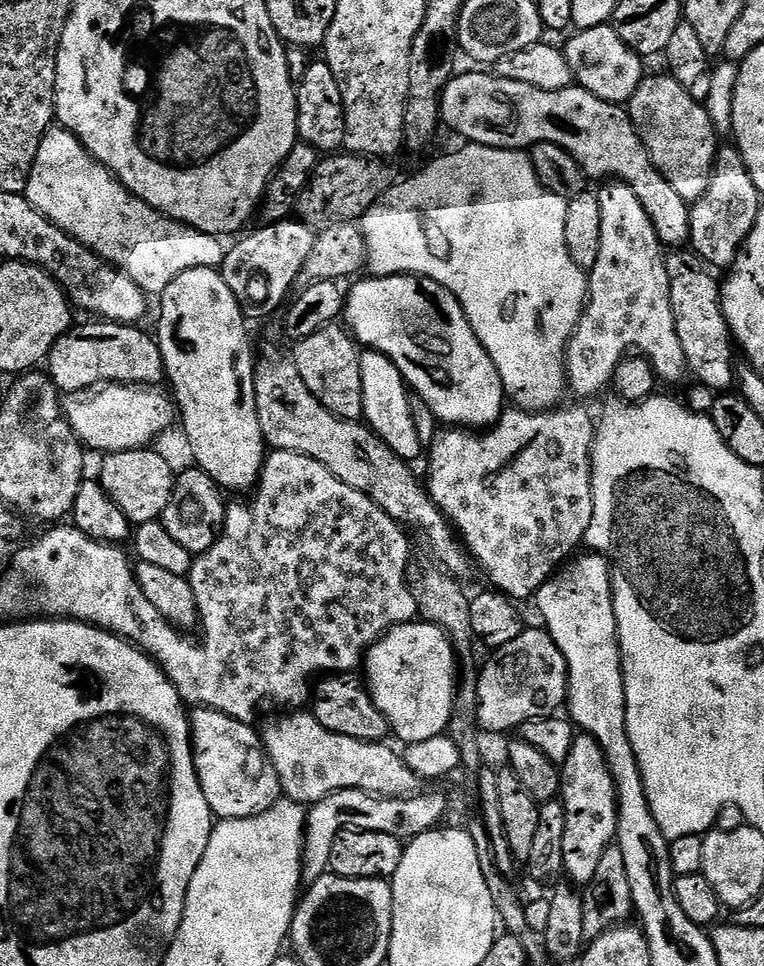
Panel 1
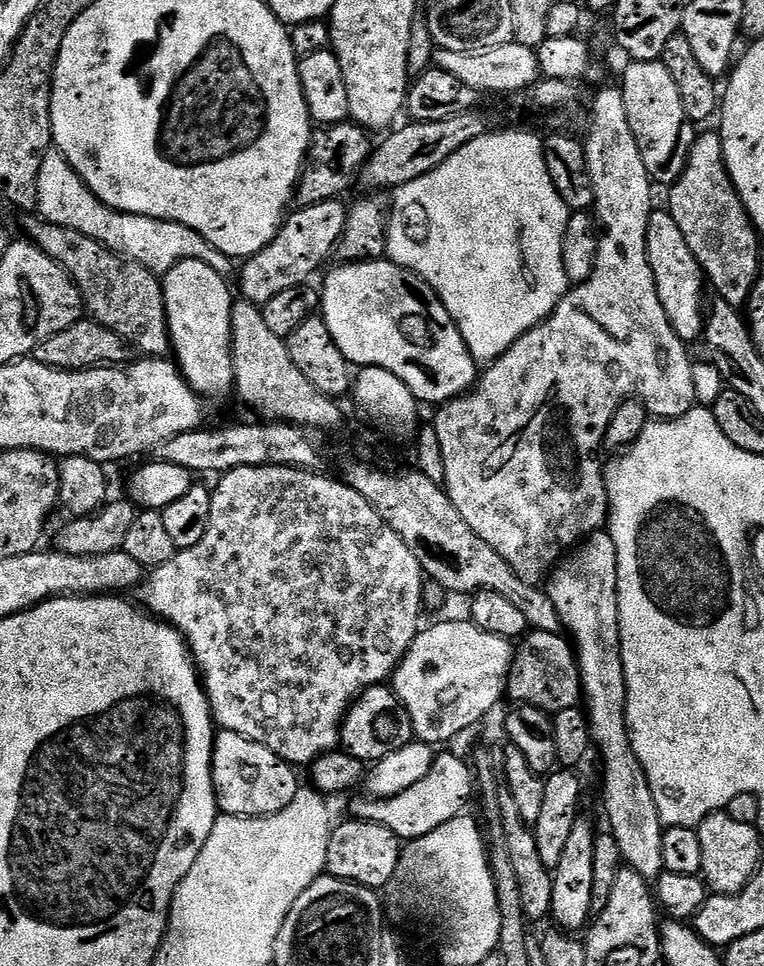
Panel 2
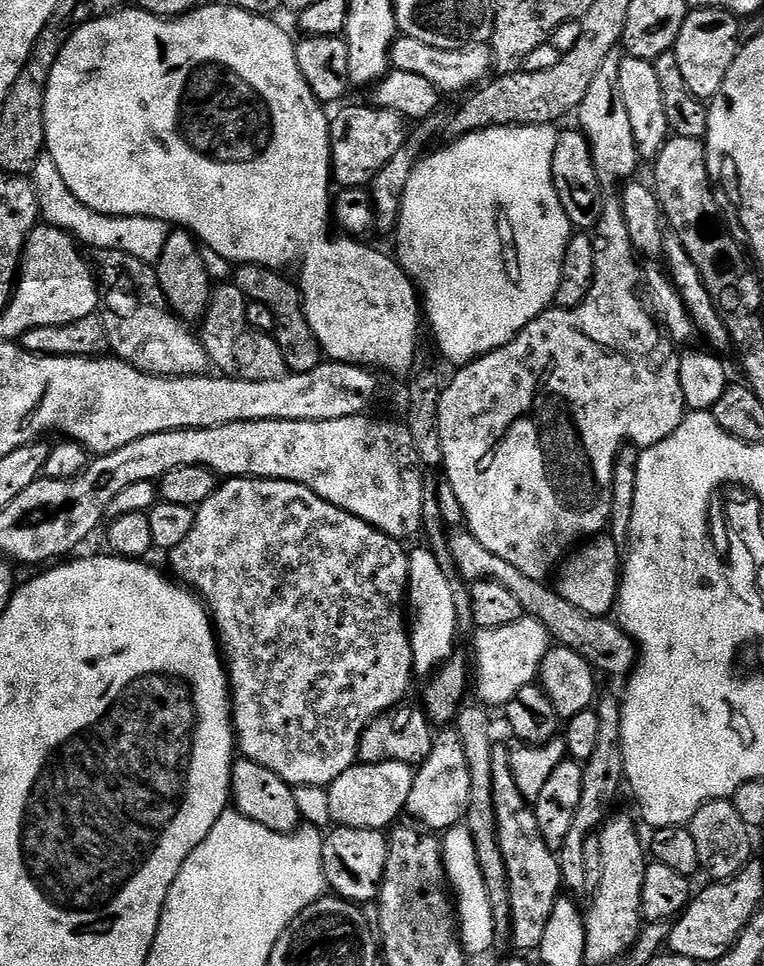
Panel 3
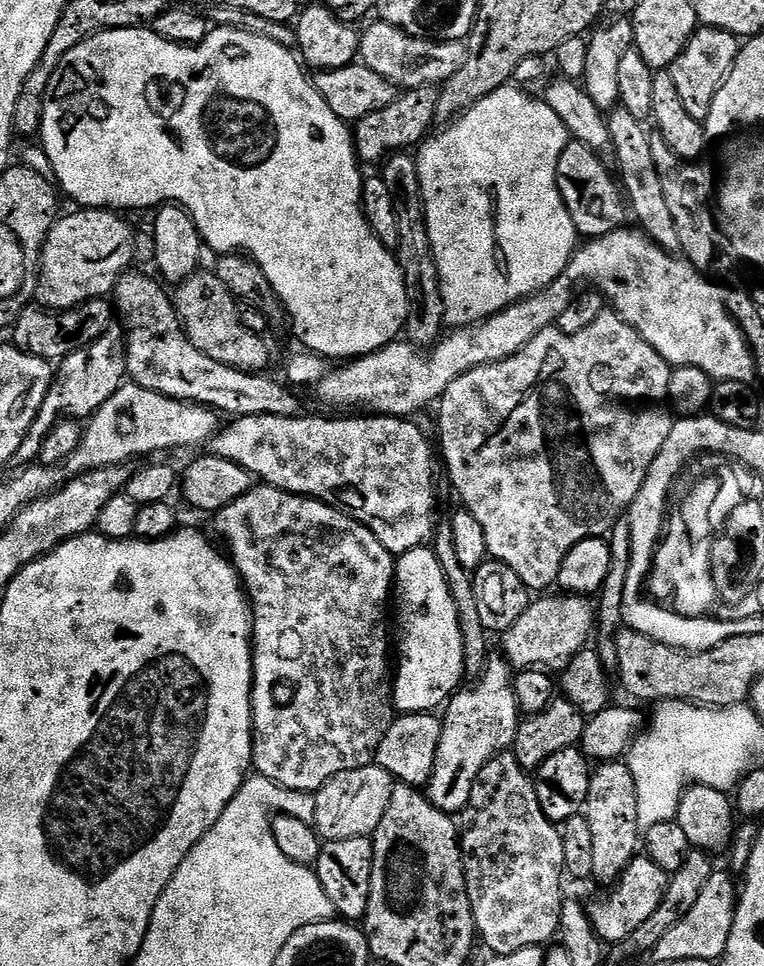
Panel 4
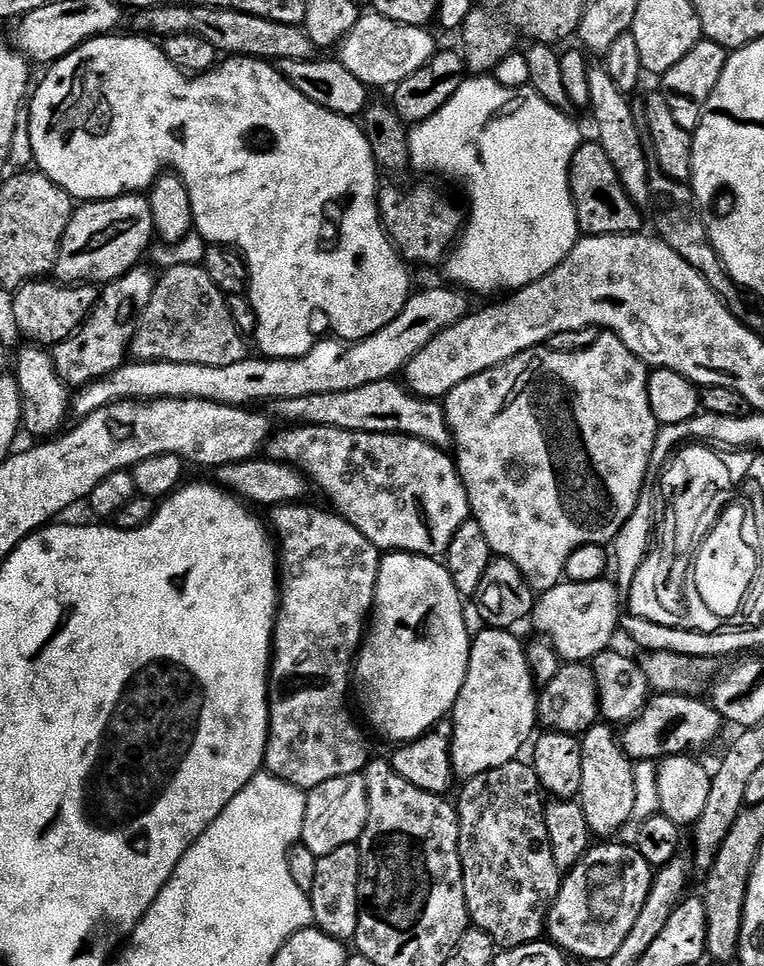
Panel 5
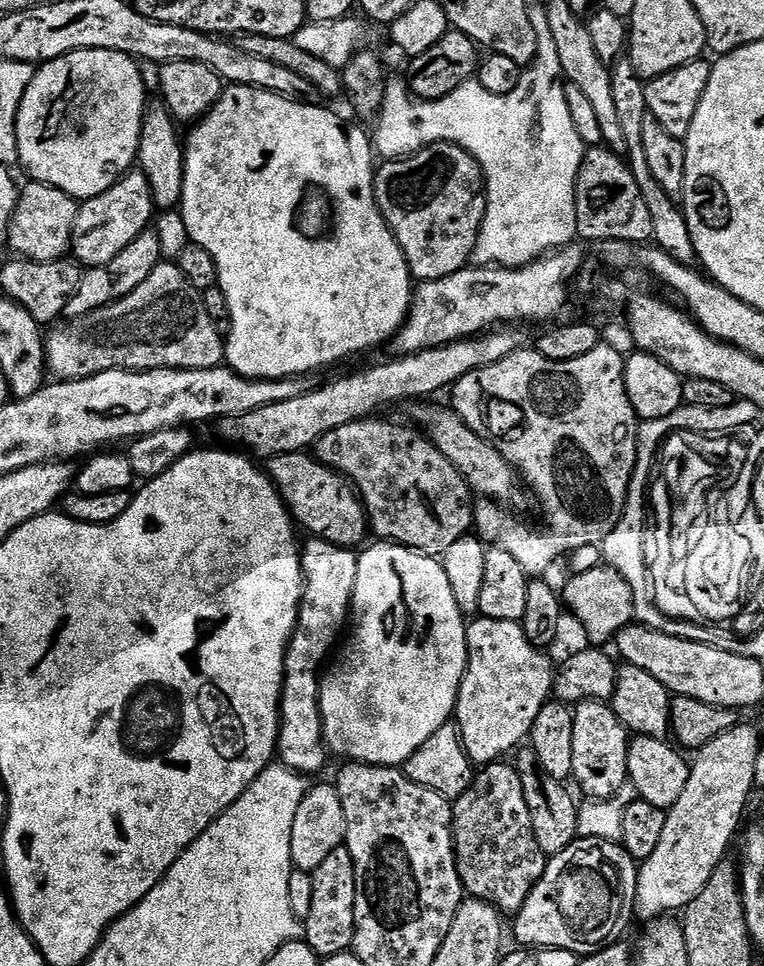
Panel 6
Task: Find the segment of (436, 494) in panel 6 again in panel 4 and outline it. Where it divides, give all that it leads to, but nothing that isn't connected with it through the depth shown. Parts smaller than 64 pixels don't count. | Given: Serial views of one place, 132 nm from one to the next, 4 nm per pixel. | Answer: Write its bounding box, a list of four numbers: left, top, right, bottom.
[210,414,438,554]

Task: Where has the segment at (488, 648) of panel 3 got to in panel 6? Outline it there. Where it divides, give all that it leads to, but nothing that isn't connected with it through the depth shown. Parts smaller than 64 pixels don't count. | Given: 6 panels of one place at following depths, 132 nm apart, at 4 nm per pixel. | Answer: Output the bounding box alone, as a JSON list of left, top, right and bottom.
[562,566,636,645]

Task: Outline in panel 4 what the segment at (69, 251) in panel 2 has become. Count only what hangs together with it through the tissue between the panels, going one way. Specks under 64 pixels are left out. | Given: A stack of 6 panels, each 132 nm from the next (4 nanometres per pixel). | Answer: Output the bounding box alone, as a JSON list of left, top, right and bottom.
[114,271,301,418]

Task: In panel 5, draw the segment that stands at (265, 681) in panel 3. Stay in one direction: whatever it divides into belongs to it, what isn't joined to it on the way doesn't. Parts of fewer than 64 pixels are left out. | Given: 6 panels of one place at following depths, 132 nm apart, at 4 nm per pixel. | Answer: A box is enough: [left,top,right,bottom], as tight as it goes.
[264,502,382,790]

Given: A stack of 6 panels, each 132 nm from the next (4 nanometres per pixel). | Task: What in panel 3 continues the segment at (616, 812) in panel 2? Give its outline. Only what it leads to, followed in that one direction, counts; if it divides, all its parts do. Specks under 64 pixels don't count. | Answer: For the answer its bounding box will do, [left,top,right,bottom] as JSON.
[554,534,622,616]

